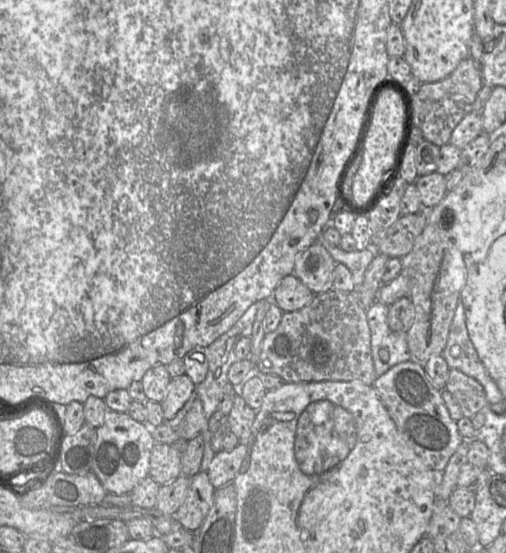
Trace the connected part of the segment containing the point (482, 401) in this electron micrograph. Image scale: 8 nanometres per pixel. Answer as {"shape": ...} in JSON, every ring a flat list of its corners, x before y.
{"shape":[[450,369,444,391,449,392,455,399,463,417,472,418,487,404,482,385,457,369]]}

